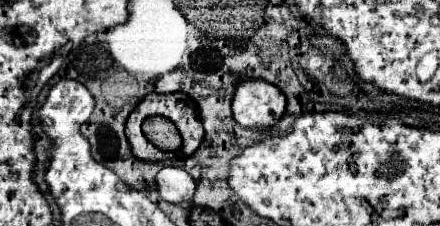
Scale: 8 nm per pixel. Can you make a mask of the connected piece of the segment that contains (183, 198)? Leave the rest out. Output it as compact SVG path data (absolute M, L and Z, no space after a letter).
M173 166L161 168L155 176L155 184L161 198L173 204L191 204L197 190L195 180L185 170Z

